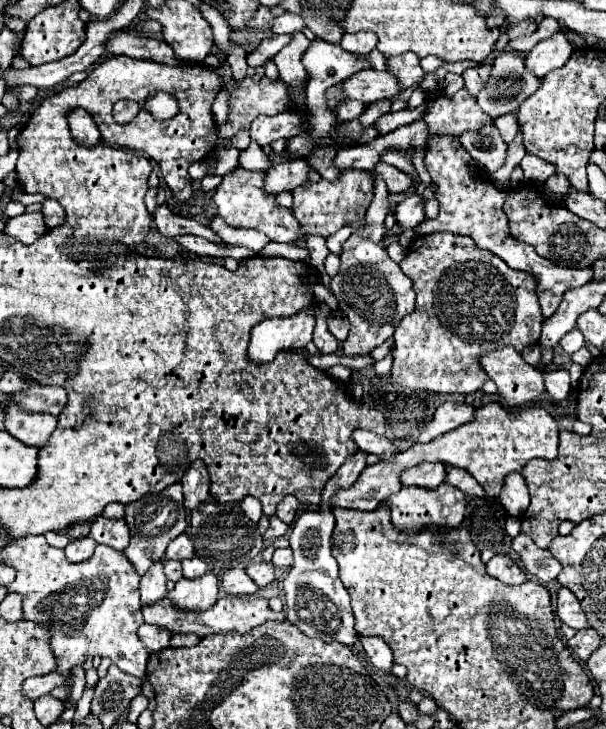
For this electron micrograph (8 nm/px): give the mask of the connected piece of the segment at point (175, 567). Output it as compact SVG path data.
M164 560L164 572L166 572L166 578L172 580L172 582L178 582L182 578L182 568L180 568L180 562L176 560Z

